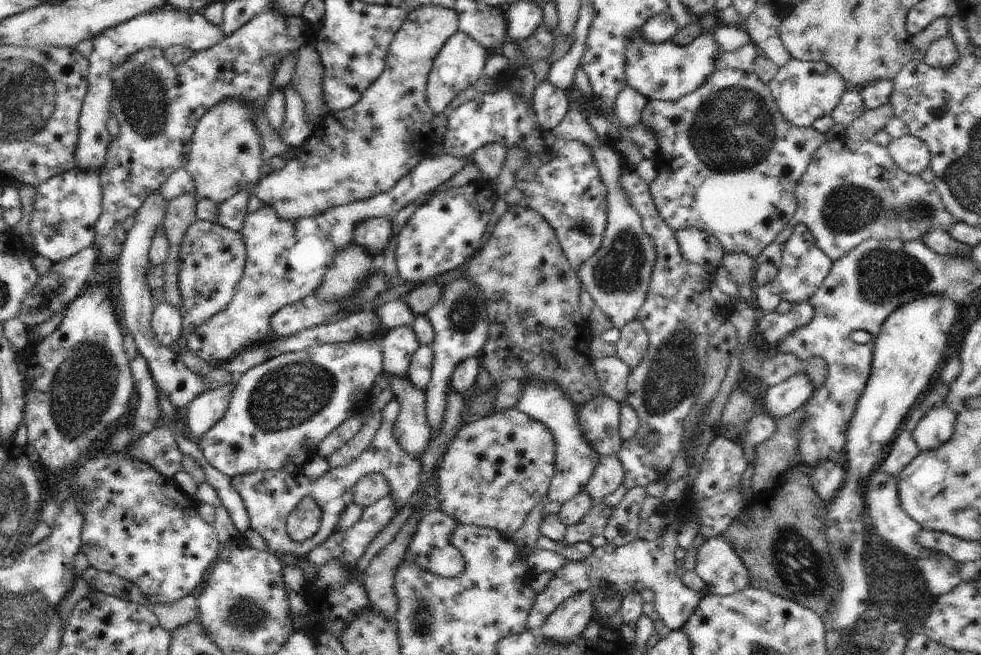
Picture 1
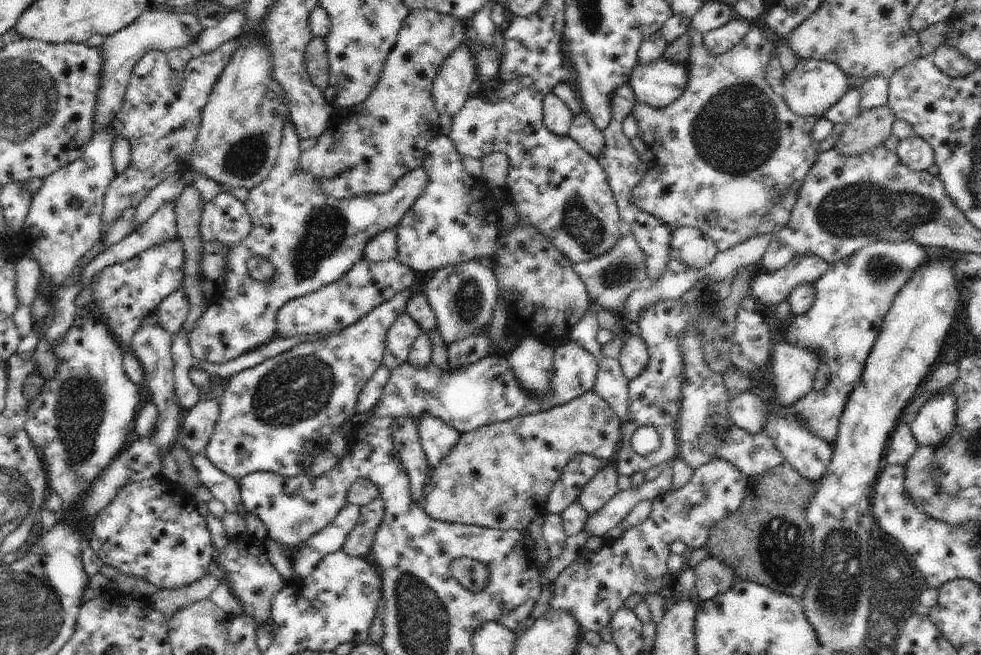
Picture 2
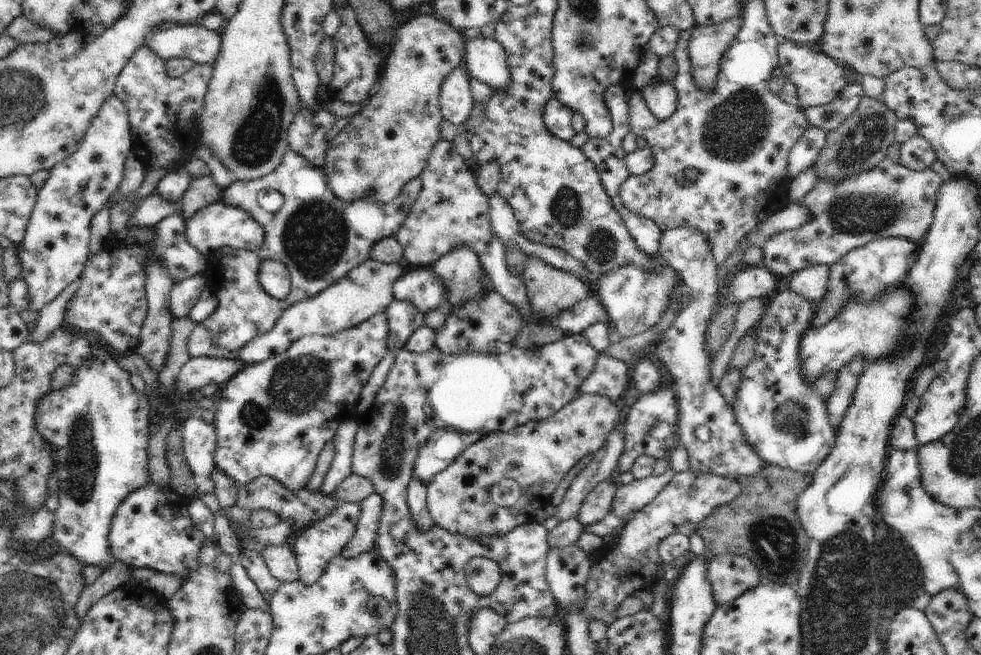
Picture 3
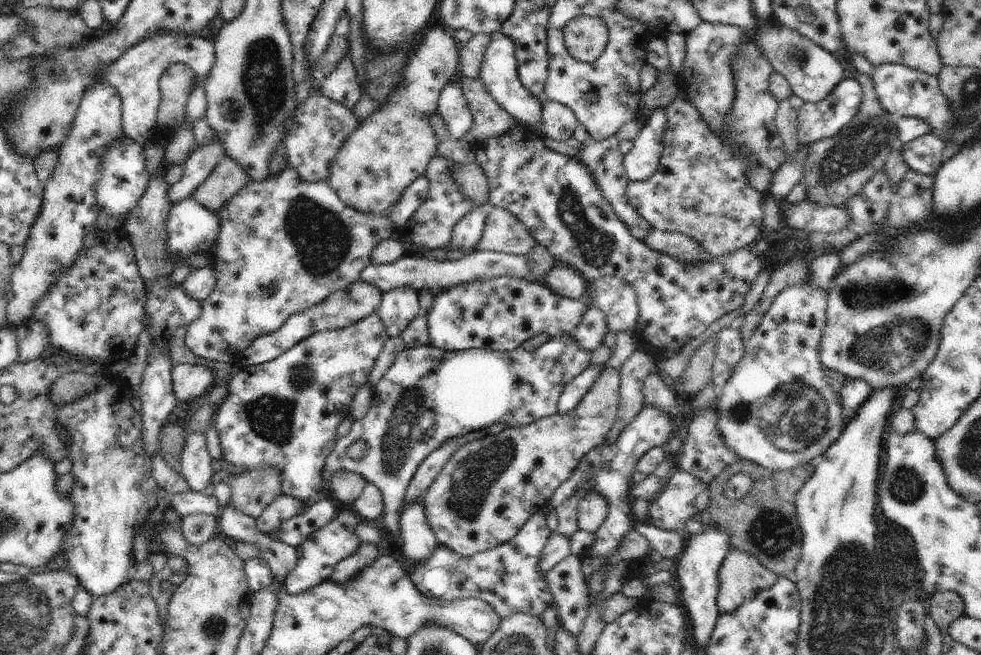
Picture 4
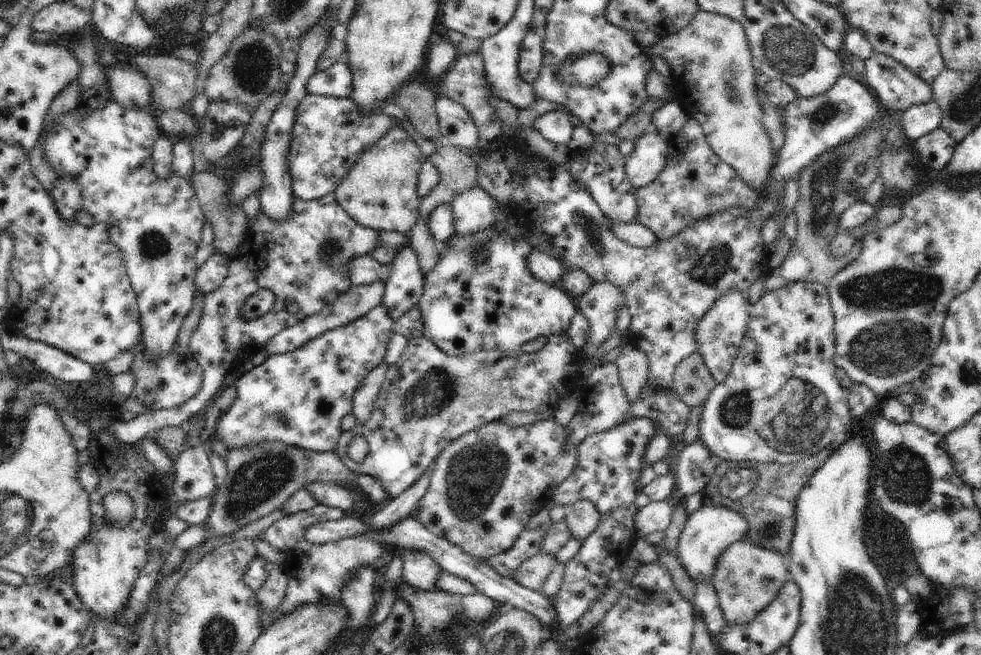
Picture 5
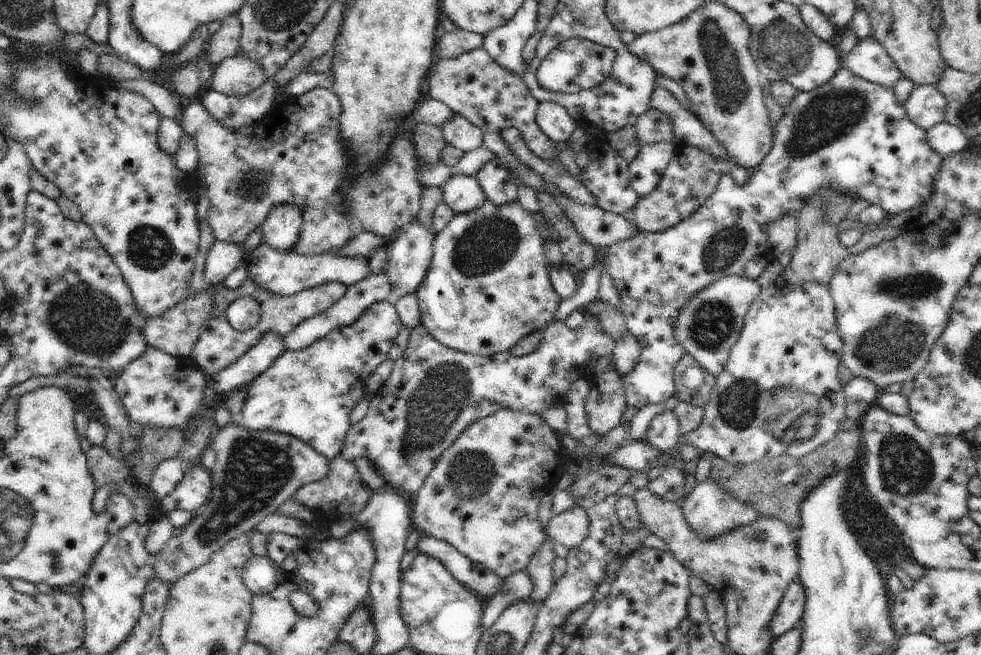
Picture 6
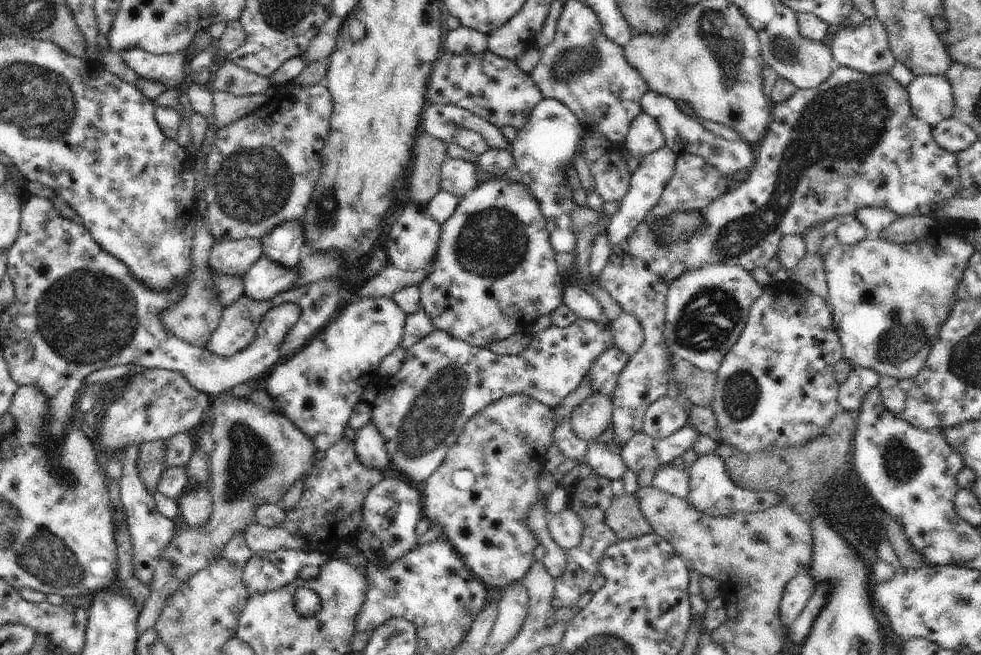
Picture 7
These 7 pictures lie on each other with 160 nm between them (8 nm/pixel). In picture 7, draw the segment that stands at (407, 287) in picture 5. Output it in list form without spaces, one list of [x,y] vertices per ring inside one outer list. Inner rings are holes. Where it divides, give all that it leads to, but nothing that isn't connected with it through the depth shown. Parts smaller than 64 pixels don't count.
[[[410,201],[396,224],[390,228],[388,242],[386,242],[386,254],[389,264],[401,271],[423,271],[436,254],[438,242],[440,242],[441,224],[438,224],[427,211],[427,205]]]

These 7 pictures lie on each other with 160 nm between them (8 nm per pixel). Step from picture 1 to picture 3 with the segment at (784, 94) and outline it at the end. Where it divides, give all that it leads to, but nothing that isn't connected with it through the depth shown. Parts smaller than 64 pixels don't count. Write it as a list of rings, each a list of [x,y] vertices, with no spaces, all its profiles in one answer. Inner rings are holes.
[[[779,38],[778,60],[779,67],[784,70],[787,80],[796,86],[801,109],[829,104],[840,94],[842,88],[847,86],[842,64],[838,64],[822,52],[815,52],[806,46],[799,46],[792,40]]]

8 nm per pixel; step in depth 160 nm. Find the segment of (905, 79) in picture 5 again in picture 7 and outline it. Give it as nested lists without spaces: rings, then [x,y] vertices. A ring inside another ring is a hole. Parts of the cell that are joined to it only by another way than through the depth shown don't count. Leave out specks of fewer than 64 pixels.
[[[865,19],[855,29],[846,24],[832,32],[833,40],[830,40],[829,47],[834,60],[842,67],[850,67],[869,75],[888,75],[897,63],[889,47],[887,30],[878,19]]]

